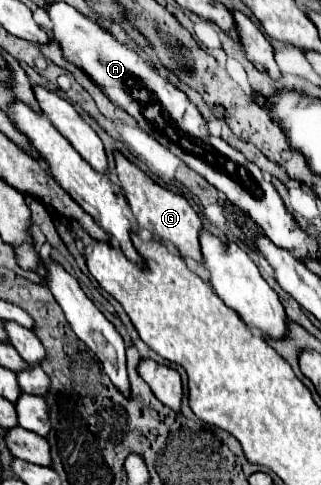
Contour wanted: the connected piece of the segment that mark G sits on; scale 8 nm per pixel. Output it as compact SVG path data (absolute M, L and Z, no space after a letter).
M115 153L115 165L119 183L125 191L125 197L129 201L129 207L137 219L137 229L147 229L151 237L157 237L159 241L171 241L181 257L193 257L195 261L203 261L203 255L199 255L199 231L203 229L203 223L199 215L193 211L193 207L185 201L185 197L171 193L157 185L151 177L147 177L139 167L129 163L121 153Z

